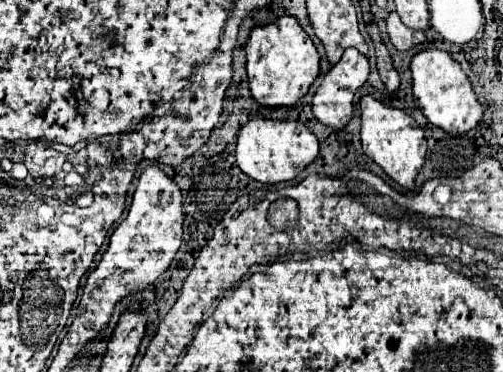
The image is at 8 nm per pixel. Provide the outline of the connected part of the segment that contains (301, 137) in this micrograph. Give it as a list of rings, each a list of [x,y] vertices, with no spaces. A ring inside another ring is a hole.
[[[252,119],[240,129],[236,143],[236,163],[250,179],[276,185],[282,181],[294,179],[302,169],[306,169],[320,153],[316,135],[298,121],[270,121],[270,119]]]

